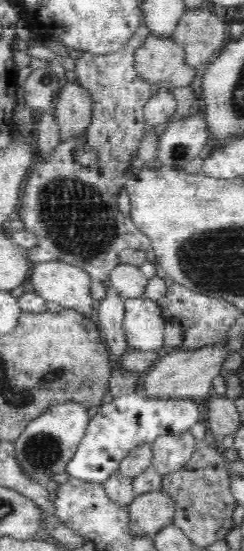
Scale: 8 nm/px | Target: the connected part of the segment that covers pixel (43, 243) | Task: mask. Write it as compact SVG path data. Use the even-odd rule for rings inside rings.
M142 24L128 44L116 53L94 55L84 52L76 60L74 71L77 83L87 90L92 101L90 125L83 140L77 138L61 142L47 161L40 159L30 169L20 208L16 212L16 217L23 221L24 229L37 238L37 245L26 251L34 264L59 258L81 266L87 270L92 281L100 281L107 288L104 300L96 302L97 317L101 336L114 360L127 355L128 343L123 330L125 299L112 289L110 271L121 263L120 255L125 250L145 252L152 248L151 240L135 227L130 216L125 217L119 212L117 197L130 177L150 167L138 157L141 139L145 135L160 136L167 127L167 122L156 126L147 124L144 107L162 89L171 92L176 97L177 107L170 123L192 115L191 107L194 111L199 102L193 93L195 87L191 85L175 88L167 82L153 84L137 74L135 53L150 36L149 29ZM81 141L95 150L97 163L85 166L76 161L76 150Z

